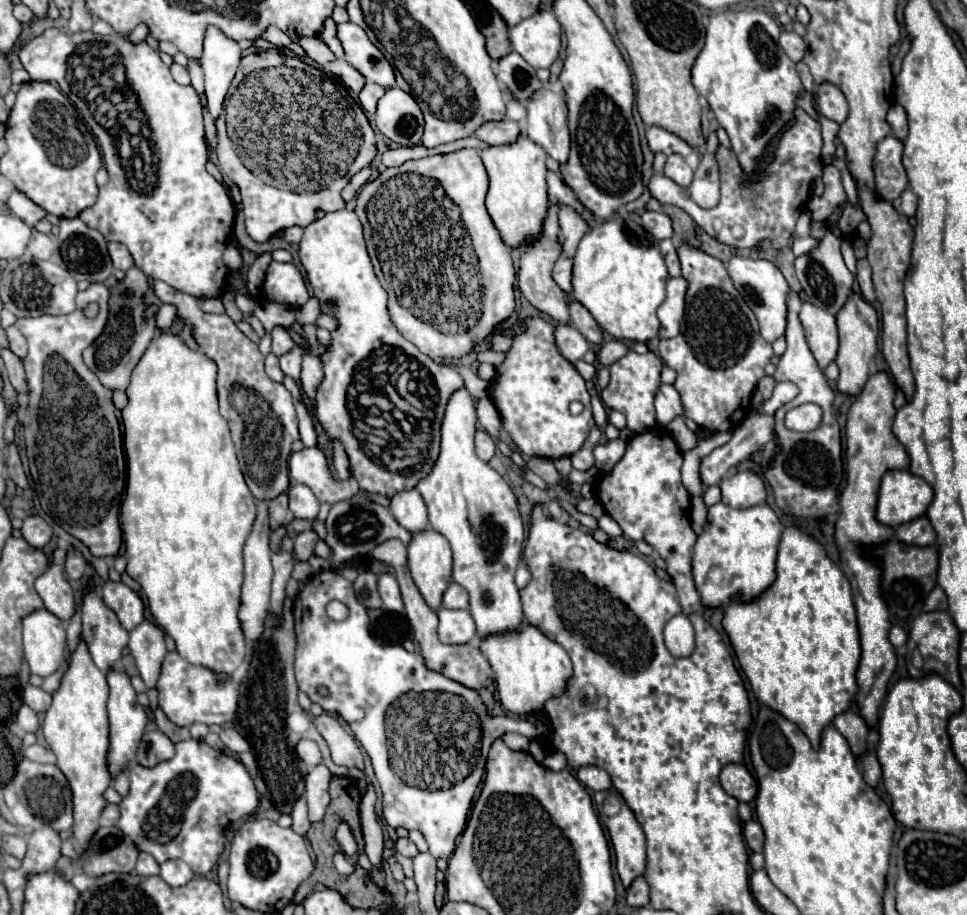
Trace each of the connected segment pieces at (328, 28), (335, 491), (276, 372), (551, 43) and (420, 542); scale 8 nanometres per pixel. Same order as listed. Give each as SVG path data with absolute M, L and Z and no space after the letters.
M328 18L328 20L324 22L322 40L324 40L324 44L326 44L338 58L344 58L344 50L342 50L342 44L340 44L338 36L336 36L336 24L334 24L332 18Z
M302 448L292 452L288 458L290 478L306 484L320 502L336 504L340 500L350 500L358 492L354 478L334 480L328 470L328 460L320 448Z
M268 354L268 356L266 356L266 374L268 374L274 382L282 382L282 378L284 378L284 374L282 374L282 370L280 370L280 366L278 366L278 358L276 358L274 354Z
M540 10L510 28L510 44L534 68L550 68L560 52L560 34L556 16Z
M434 530L414 534L408 546L408 568L426 604L438 610L452 582L452 552L448 540Z

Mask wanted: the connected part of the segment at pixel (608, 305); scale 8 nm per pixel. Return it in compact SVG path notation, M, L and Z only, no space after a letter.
M612 218L606 220L598 226L594 226L578 244L576 250L576 262L574 262L574 272L572 272L572 296L582 302L594 320L606 330L610 336L616 340L630 340L630 342L648 342L658 336L660 330L660 320L656 316L658 306L664 302L666 296L666 280L668 280L668 270L664 264L662 254L658 252L658 242L634 220L626 218Z

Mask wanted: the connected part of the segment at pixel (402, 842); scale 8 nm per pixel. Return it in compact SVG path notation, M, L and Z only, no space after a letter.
M398 838L396 840L396 850L402 854L402 856L408 856L408 858L414 858L418 854L418 848L414 846L414 842L410 838Z

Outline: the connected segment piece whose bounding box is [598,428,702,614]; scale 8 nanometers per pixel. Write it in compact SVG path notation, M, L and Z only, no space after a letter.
M652 428L636 434L626 448L624 458L614 466L612 474L602 474L598 482L598 498L630 540L648 542L666 562L666 572L676 588L684 614L702 608L700 596L692 582L692 546L696 534L690 526L690 492L682 484L682 452L664 428Z

